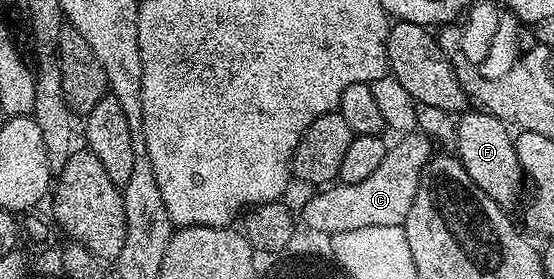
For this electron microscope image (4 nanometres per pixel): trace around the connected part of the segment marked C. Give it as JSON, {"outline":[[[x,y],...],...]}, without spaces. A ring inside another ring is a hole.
{"outline":[[[410,131],[407,137],[399,139],[395,145],[391,144],[386,150],[384,159],[380,162],[380,167],[376,167],[376,171],[372,171],[372,175],[368,175],[368,179],[364,179],[364,183],[352,183],[344,185],[341,183],[331,184],[329,187],[323,188],[316,197],[302,209],[302,217],[300,213],[300,221],[303,226],[307,224],[321,226],[321,229],[344,229],[357,225],[373,225],[378,227],[392,227],[393,225],[405,226],[408,211],[412,211],[412,199],[416,199],[416,191],[418,185],[422,181],[422,172],[426,169],[426,164],[430,162],[432,156],[432,141],[424,133],[419,131]]]}

